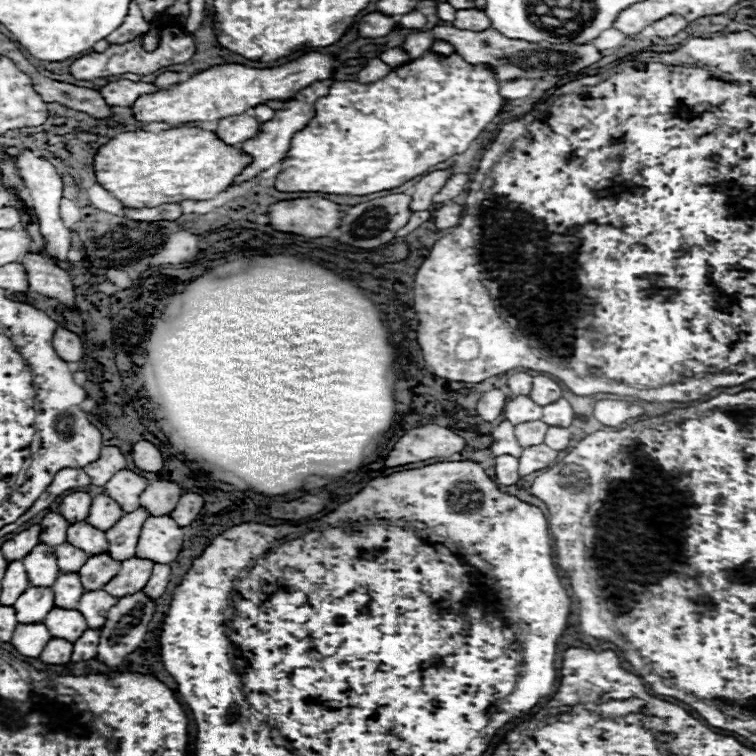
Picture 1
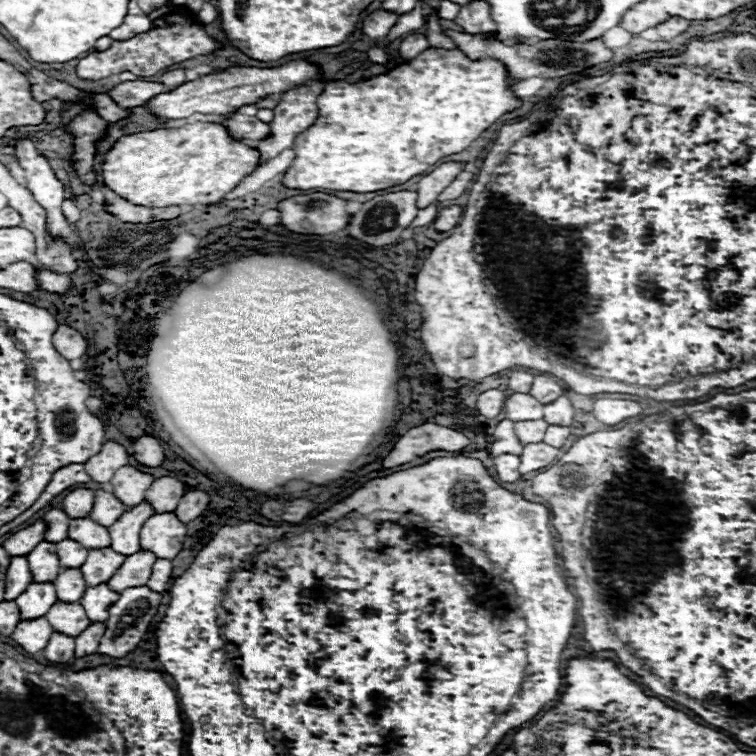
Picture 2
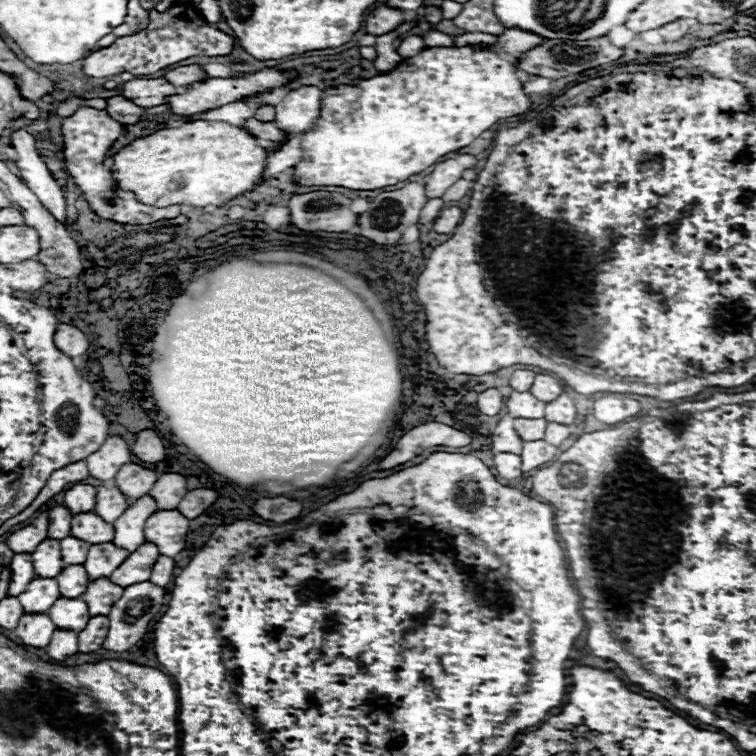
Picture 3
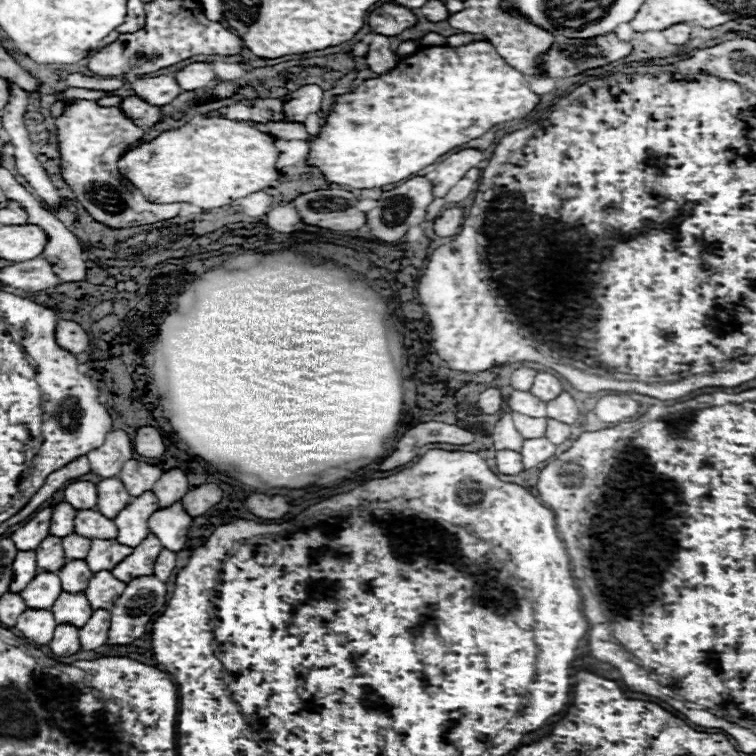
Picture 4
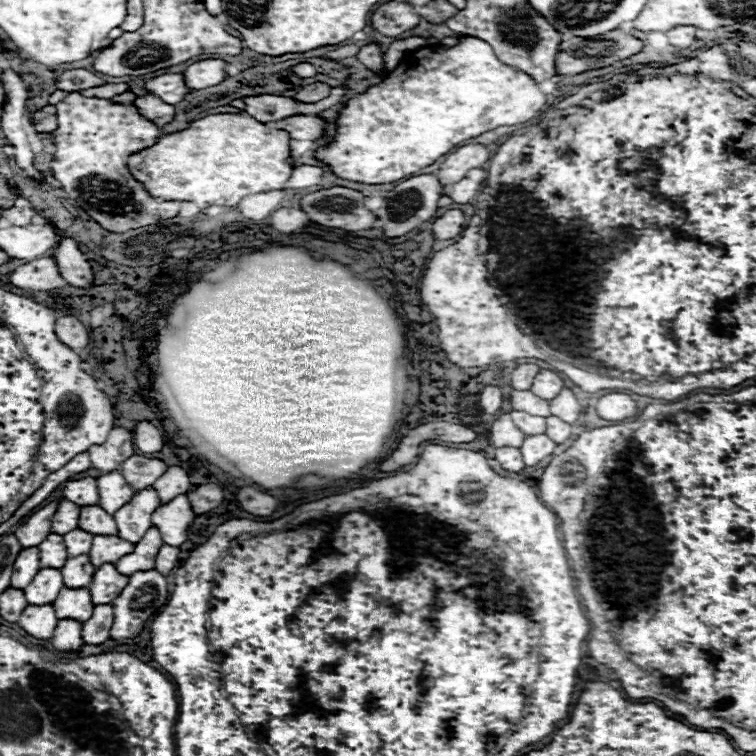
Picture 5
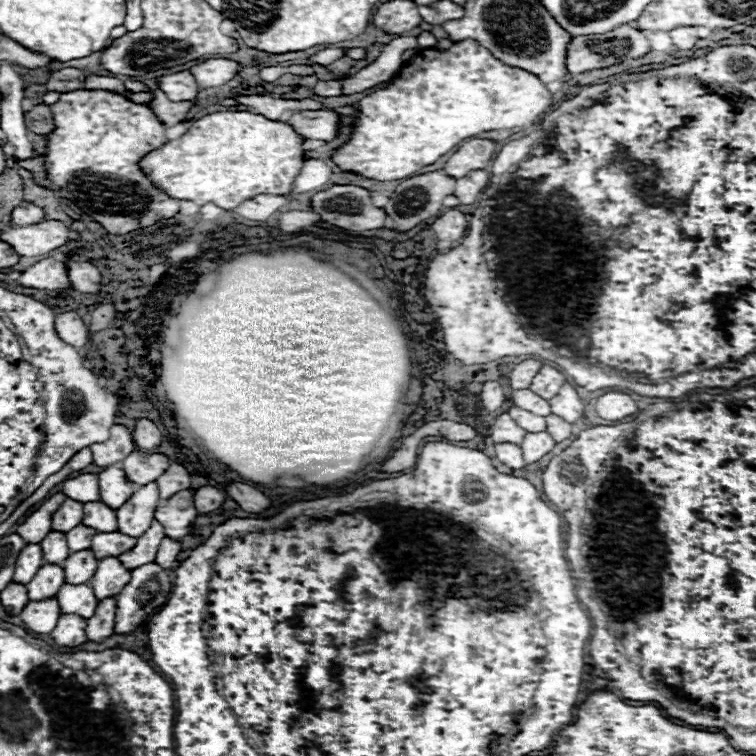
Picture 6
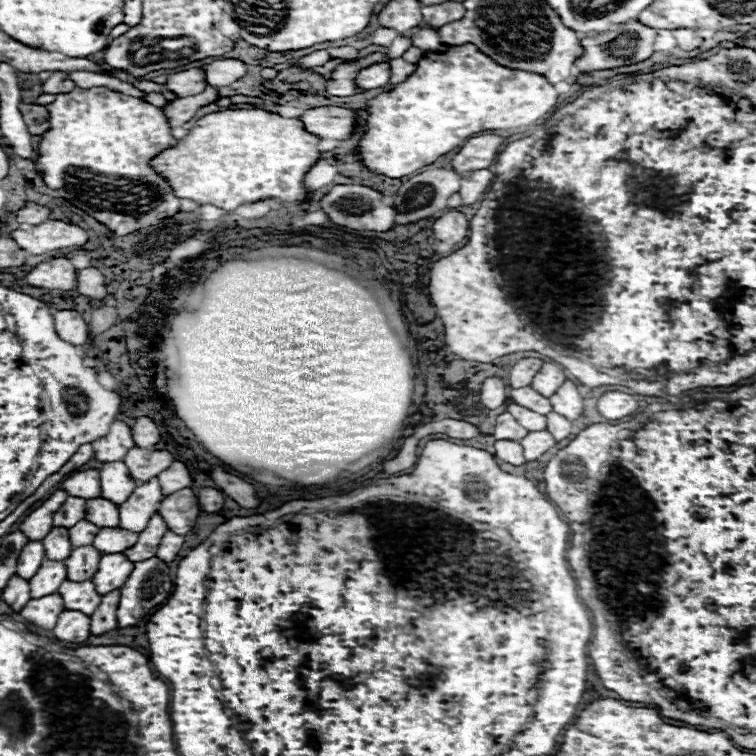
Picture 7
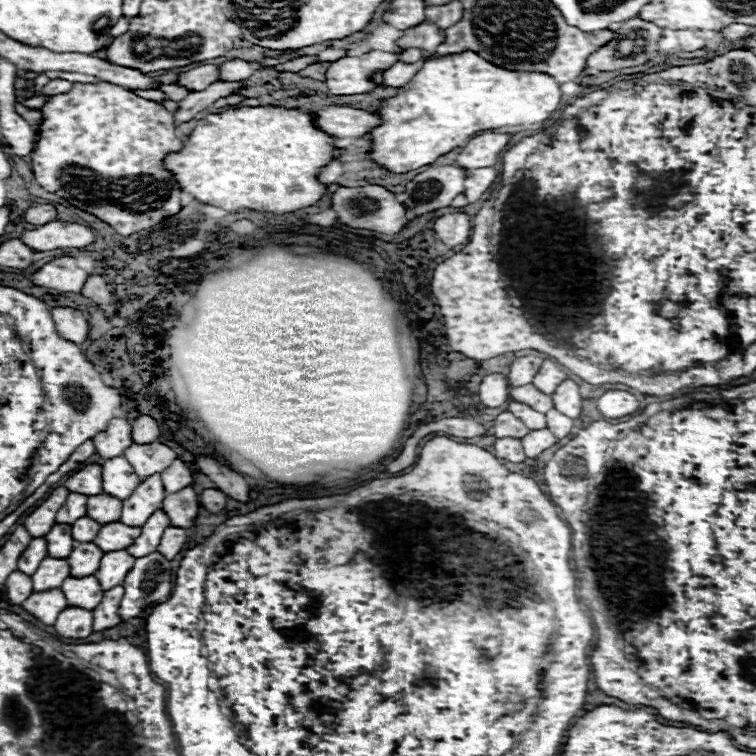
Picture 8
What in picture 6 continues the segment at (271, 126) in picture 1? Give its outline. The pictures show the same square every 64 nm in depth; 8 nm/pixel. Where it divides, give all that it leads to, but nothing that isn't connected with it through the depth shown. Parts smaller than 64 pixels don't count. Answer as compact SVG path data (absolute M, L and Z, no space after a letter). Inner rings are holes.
M330 80L330 82L318 82L314 86L314 94L316 96L338 96L340 94L340 82L336 80Z

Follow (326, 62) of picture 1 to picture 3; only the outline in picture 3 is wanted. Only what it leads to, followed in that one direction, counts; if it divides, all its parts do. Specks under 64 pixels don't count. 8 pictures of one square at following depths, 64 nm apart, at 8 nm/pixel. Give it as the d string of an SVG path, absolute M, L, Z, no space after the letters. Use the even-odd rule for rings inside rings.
M266 68L266 70L246 74L246 76L236 76L236 78L206 78L204 82L196 82L192 86L184 88L182 94L174 94L172 98L166 98L166 104L170 106L170 110L176 116L190 116L190 114L196 114L196 112L208 112L208 110L216 110L216 108L232 104L232 102L240 102L240 100L244 100L248 96L254 96L254 94L260 94L264 90L280 88L296 76L298 76L298 70L282 72L282 70Z

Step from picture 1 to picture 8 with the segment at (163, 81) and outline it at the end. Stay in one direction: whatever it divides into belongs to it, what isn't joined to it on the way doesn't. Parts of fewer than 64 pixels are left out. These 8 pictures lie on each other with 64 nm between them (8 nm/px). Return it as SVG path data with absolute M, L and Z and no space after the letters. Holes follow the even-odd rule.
M226 60L220 66L220 82L240 82L252 76L252 66L244 60Z

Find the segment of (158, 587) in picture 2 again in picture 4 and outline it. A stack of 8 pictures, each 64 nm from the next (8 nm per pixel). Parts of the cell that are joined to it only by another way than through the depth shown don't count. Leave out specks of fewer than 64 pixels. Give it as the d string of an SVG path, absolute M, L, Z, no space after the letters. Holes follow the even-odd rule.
M162 550L160 556L156 558L156 564L154 564L154 576L160 578L162 582L168 582L174 568L176 568L176 554Z

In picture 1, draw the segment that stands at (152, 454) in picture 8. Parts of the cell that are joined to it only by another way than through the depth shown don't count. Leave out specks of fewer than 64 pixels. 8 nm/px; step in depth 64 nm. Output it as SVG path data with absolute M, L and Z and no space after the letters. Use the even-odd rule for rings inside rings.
M120 470L104 486L106 494L124 510L124 514L140 508L140 494L148 486L148 480L134 474L132 470Z

